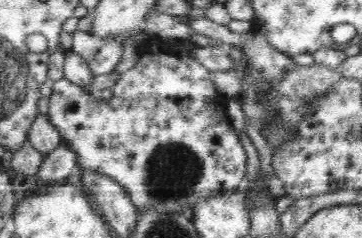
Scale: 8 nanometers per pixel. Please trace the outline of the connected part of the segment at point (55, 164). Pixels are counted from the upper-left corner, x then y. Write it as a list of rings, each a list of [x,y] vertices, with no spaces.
[[[62,141],[51,152],[43,156],[39,173],[35,174],[40,181],[64,183],[64,179],[70,177],[78,170],[77,153],[69,147],[67,141]]]

